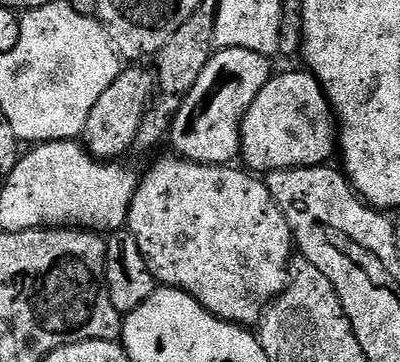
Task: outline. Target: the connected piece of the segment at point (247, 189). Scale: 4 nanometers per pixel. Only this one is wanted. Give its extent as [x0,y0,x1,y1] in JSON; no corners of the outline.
[126,156,293,328]

